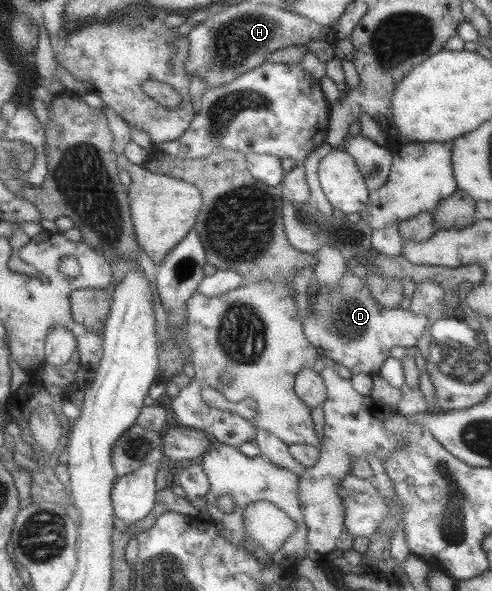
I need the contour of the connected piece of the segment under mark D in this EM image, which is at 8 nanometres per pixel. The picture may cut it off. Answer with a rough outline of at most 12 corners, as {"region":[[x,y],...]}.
{"region":[[361,273],[319,285],[303,336],[351,375],[375,378],[415,347],[425,315],[380,306]]}

